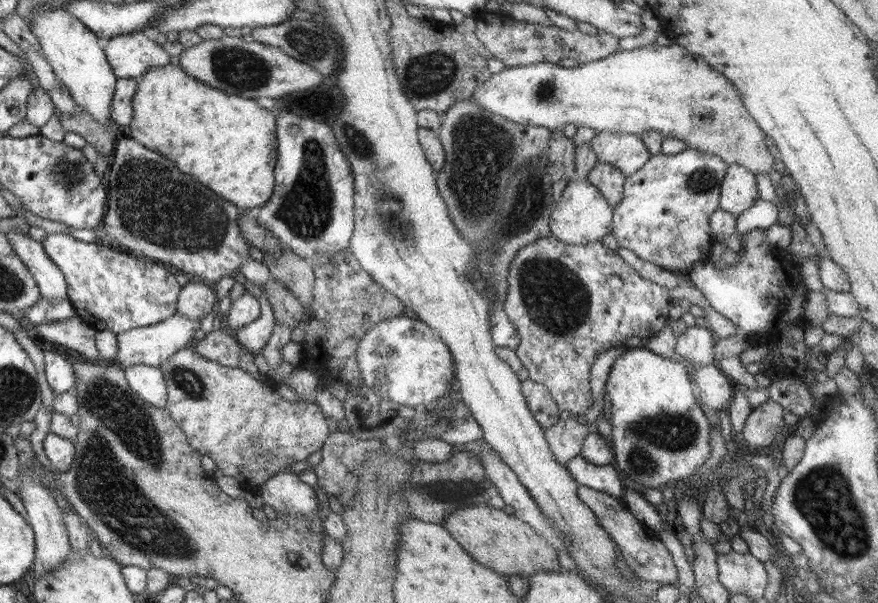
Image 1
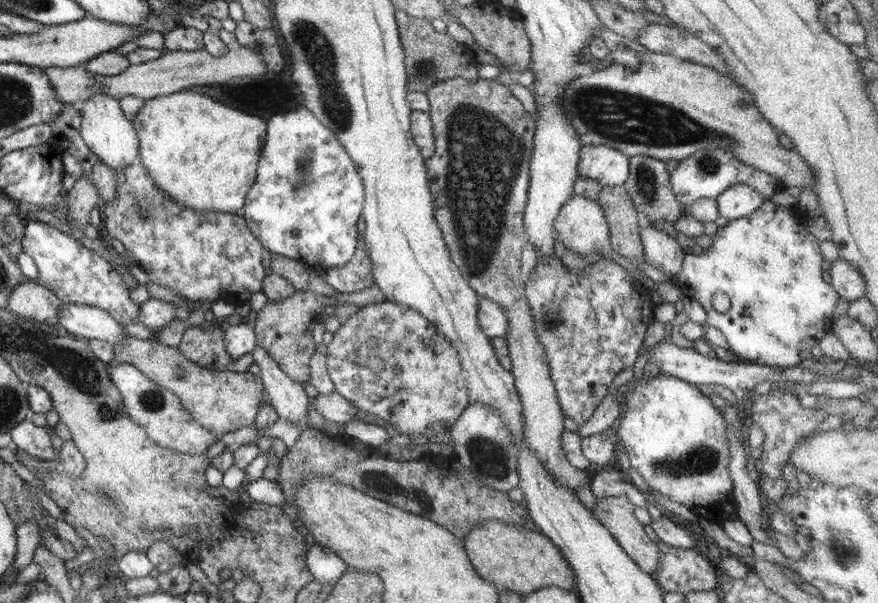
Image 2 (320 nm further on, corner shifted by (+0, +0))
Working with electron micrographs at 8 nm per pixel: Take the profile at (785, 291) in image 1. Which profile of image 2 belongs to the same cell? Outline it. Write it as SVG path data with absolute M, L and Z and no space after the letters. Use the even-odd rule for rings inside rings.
M771 200L765 201L758 210L755 210L752 214L745 216L742 219L729 220L723 227L719 227L716 234L713 235L712 243L704 253L696 255L691 251L687 251L684 254L680 271L673 279L679 284L682 292L688 298L692 298L698 301L707 312L706 327L714 326L718 328L720 332L727 338L729 344L729 350L734 354L735 360L746 361L756 364L764 364L766 366L779 366L780 368L790 368L796 364L801 363L800 352L802 350L811 349L818 344L818 341L828 332L830 332L832 312L836 308L836 303L840 300L841 296L838 291L828 282L822 279L822 254L820 253L819 245L821 242L812 235L809 231L809 227L802 226L798 214L794 212L794 208L784 208L782 206L776 206ZM716 292L724 292L731 300L730 309L727 312L720 313L712 307L712 296Z

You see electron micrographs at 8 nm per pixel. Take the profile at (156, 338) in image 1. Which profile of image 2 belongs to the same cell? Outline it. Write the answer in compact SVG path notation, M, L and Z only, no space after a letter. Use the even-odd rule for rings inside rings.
M62 303L59 306L57 317L62 329L66 329L75 337L82 337L88 341L100 339L114 346L119 345L121 340L128 335L109 312L96 307Z

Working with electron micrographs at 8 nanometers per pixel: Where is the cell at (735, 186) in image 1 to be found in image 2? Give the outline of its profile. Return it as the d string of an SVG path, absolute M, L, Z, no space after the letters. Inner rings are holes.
M734 184L716 199L719 216L729 220L742 219L767 201L762 195L747 184Z

